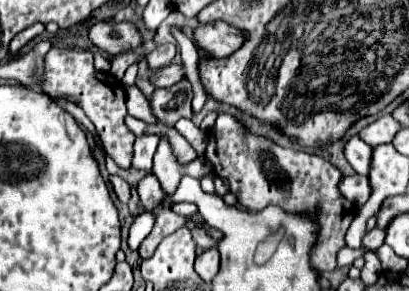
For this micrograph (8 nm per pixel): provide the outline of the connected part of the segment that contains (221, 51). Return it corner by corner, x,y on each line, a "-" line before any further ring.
223,21
207,23
207,25
197,25
193,31
193,43
199,47
205,55
209,57
227,57
233,53
233,49
241,47
243,33
235,27
229,27

